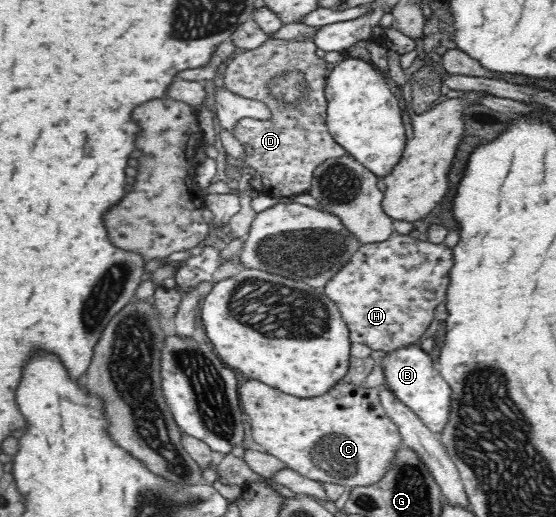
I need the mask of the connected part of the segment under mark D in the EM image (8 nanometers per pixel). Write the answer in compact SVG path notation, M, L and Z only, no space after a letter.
M268 38L258 49L252 49L252 51L246 51L241 55L234 55L230 57L224 68L226 68L224 73L224 86L228 91L239 95L240 97L253 99L259 102L264 102L270 108L270 119L262 120L262 119L254 119L254 118L242 118L240 121L236 121L236 125L234 125L234 131L232 134L235 136L238 142L242 144L245 151L245 159L238 160L233 158L230 155L226 155L226 163L230 165L234 165L237 167L246 167L243 171L247 171L249 167L253 167L256 169L256 174L252 175L250 185L257 192L262 192L264 195L271 195L279 199L280 197L288 197L291 195L297 195L301 192L307 192L310 189L310 181L313 177L313 171L321 164L326 161L326 159L337 158L346 155L346 150L334 138L332 138L332 134L330 134L330 130L328 130L328 126L326 123L327 118L327 99L325 96L325 83L327 75L330 71L330 65L324 60L324 58L320 58L316 56L316 51L318 51L317 45L313 42L312 39L304 40L304 39L292 39L292 40L284 40L284 39L270 39Z

